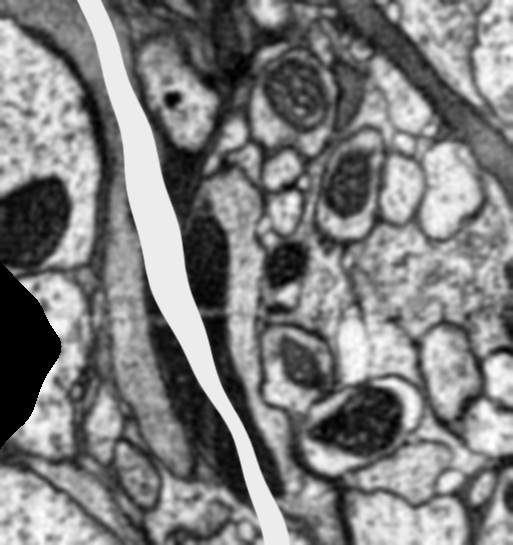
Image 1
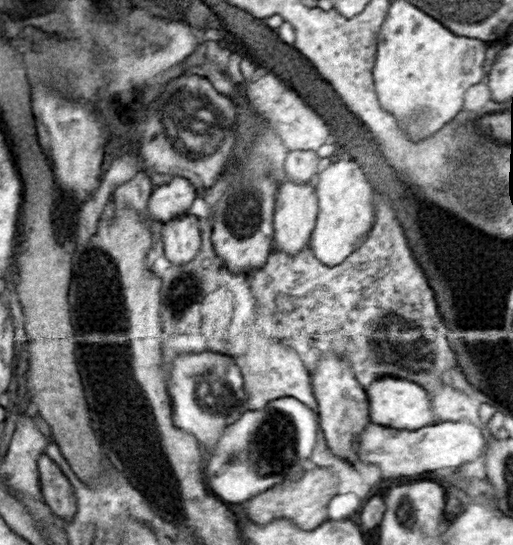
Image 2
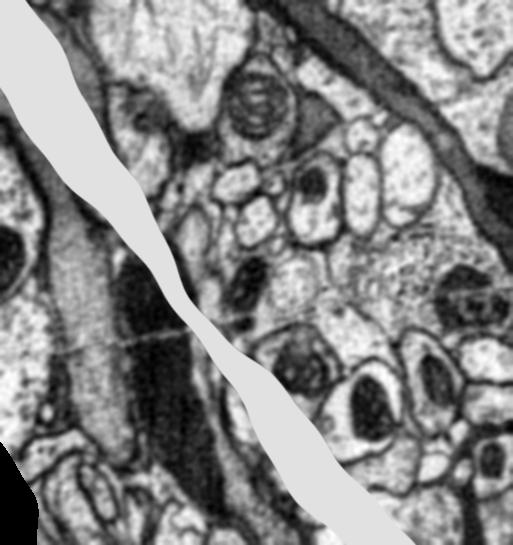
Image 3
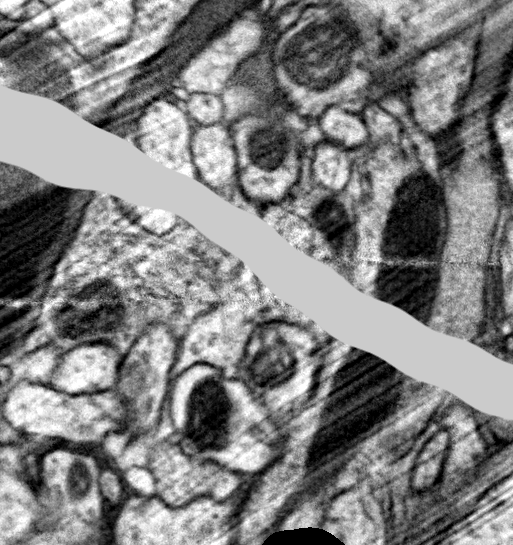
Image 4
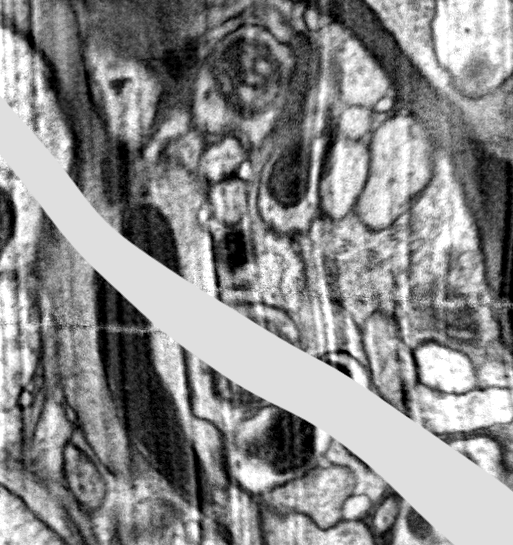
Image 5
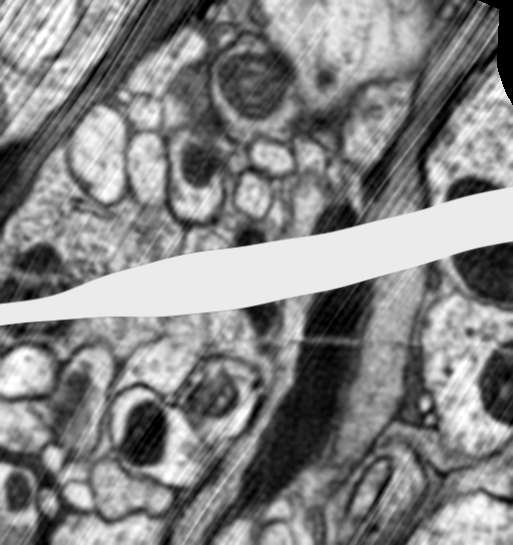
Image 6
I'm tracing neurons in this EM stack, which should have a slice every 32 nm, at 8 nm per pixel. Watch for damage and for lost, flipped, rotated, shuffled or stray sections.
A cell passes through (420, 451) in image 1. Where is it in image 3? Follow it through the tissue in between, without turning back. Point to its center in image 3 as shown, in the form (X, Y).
(396, 471)

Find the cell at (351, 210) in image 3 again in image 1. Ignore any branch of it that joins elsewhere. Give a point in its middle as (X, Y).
(402, 184)

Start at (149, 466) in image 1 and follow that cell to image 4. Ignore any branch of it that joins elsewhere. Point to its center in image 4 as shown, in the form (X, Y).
(428, 469)

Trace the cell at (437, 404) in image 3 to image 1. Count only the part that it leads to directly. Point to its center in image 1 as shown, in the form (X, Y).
(456, 382)

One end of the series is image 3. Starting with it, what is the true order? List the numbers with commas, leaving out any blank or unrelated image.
3, 6, 4, 2, 5, 1

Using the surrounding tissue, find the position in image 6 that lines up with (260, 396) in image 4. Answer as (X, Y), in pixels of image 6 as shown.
(199, 422)

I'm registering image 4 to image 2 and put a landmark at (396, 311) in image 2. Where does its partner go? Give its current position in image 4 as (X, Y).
(92, 281)

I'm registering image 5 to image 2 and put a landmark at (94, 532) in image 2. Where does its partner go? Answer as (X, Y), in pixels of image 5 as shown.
(120, 517)

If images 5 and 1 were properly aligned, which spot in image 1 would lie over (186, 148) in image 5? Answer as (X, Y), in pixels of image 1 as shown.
(246, 162)

